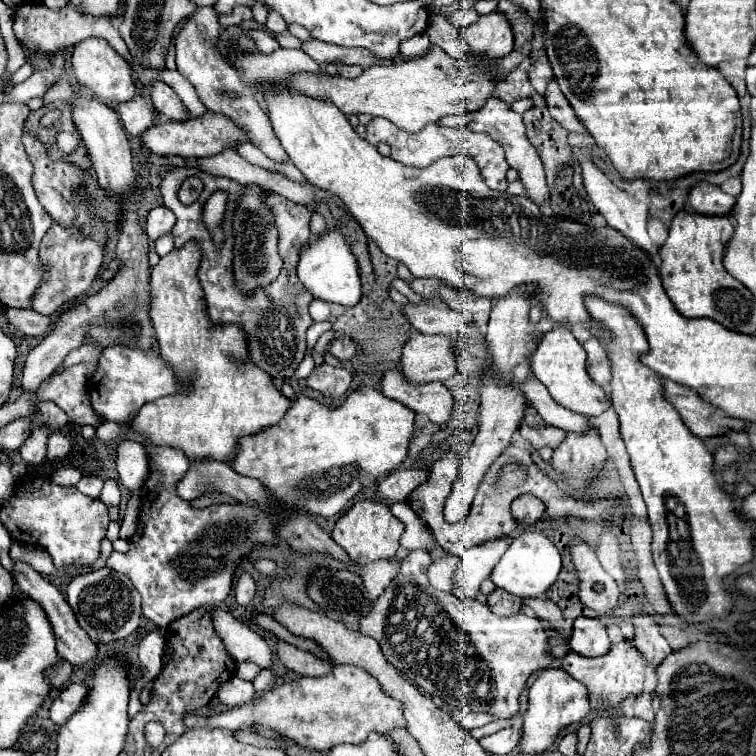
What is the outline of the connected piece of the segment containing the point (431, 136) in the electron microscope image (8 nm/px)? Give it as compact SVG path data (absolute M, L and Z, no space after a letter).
M374 118L366 124L366 140L370 144L378 144L378 142L386 142L392 148L392 158L406 164L406 166L430 166L434 160L444 158L444 156L454 156L454 154L464 154L476 160L476 164L480 168L484 168L484 180L492 190L506 190L508 182L506 182L506 170L510 168L504 160L504 152L502 146L492 140L490 134L484 132L472 132L470 128L446 128L440 124L426 124L426 128L422 128L416 134L410 134L402 128L398 128L396 124L392 124L390 120L380 120Z

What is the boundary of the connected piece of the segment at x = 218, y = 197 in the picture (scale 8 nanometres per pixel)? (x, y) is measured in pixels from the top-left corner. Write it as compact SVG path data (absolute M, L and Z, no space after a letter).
M224 192L212 194L212 198L210 198L210 200L206 202L206 206L204 206L204 222L206 222L206 226L210 228L214 242L222 242L220 222L222 222L224 210L226 210L226 194L224 194Z

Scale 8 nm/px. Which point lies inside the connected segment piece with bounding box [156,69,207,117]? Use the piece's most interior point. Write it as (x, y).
(185, 90)

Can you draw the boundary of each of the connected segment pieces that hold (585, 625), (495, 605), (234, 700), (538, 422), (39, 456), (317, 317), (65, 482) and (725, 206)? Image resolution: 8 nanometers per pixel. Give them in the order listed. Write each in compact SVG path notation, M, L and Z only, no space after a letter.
M578 618L574 622L574 632L570 638L570 648L580 656L596 658L610 650L610 638L606 628L596 618Z
M498 588L488 596L488 608L498 616L514 616L522 610L522 602L512 602L512 596L506 590Z
M234 676L226 684L222 684L222 688L218 688L216 696L218 696L220 704L224 704L226 708L242 706L242 704L254 700L254 686L252 686L252 682L246 682L246 680L240 680Z
M526 406L524 422L518 432L522 438L530 440L530 444L536 450L544 448L544 446L550 446L552 450L556 450L562 444L562 438L566 438L566 432L562 432L560 428L554 428L554 426L546 426L546 422L542 418L538 418L538 412L534 412L530 406Z
M36 426L30 432L30 436L26 438L26 442L20 448L20 456L24 458L26 464L40 464L40 462L44 462L48 436L50 436L50 428L44 428L44 426Z
M314 300L310 304L310 316L314 322L324 322L330 318L330 304L322 302L322 300Z
M64 466L62 470L54 470L54 474L52 474L52 480L56 484L62 484L62 486L76 486L80 478L82 478L80 470L78 468L70 468L70 466Z
M700 182L698 186L692 188L688 202L694 206L694 210L698 214L704 216L712 216L712 214L722 214L722 216L730 216L736 198L724 194L718 186L712 186L708 182Z

